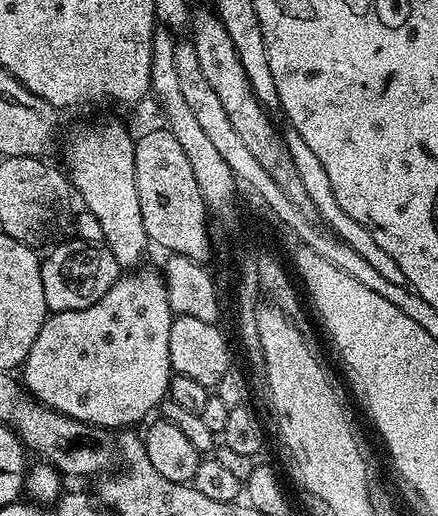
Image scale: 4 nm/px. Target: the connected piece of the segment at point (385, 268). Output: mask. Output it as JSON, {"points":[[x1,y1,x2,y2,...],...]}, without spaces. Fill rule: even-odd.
{"points":[[294,130,283,132,283,141,287,144,289,154,293,158,293,166,297,170,297,174,301,174,301,182,305,186,305,190,309,190,309,198,315,203,315,211,318,219,323,219,328,229,339,239,352,247,353,250,365,258,370,266,389,280,389,282,407,284,405,274,401,274,401,266,397,266,397,262,393,262,393,258,389,258,389,254,385,254,385,250,381,250,381,246,377,246,377,242,373,242,373,238,369,238,369,230,365,230,365,226,357,226,357,222,353,222,353,218,349,218,349,214,345,214,345,210,341,210,341,206,337,202,337,198,333,198,333,186,329,183,329,174,325,174,325,166,321,166,321,158,317,158,317,154,313,154,313,150,309,150,305,138,301,138,301,134,297,134]]}

